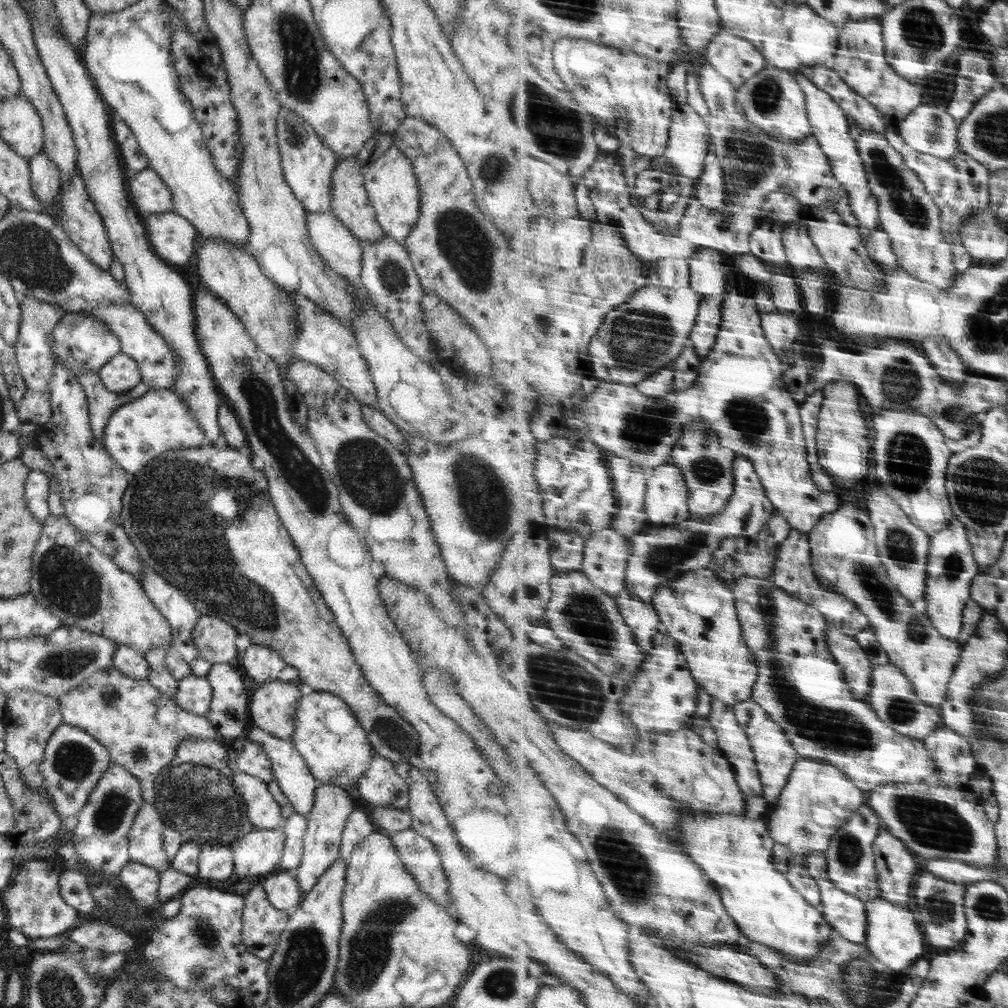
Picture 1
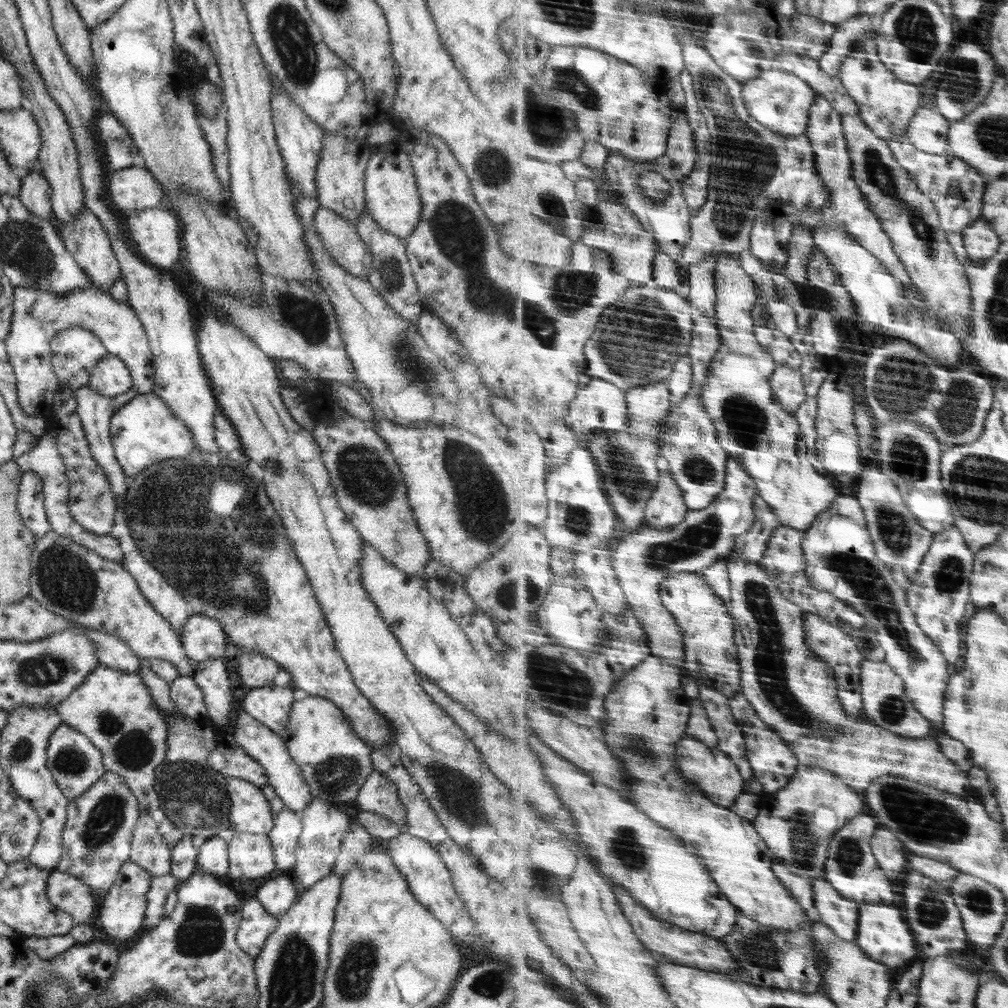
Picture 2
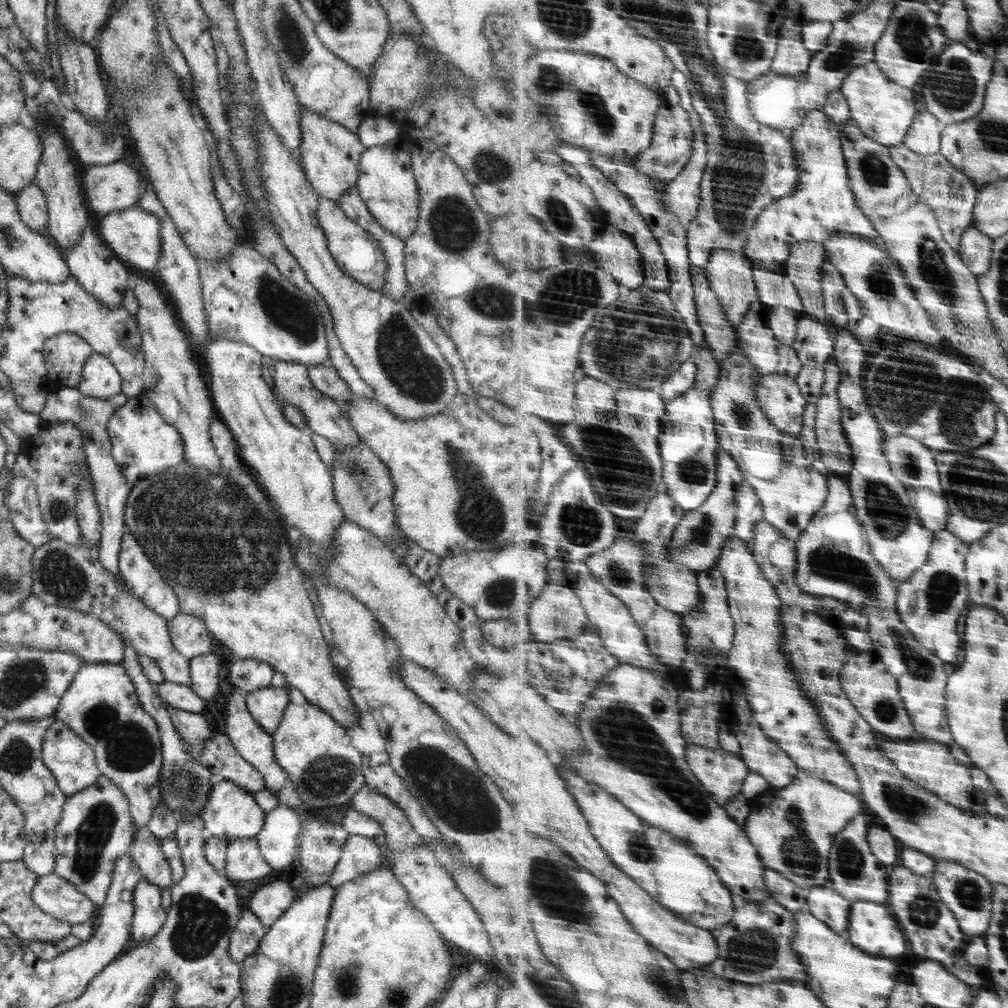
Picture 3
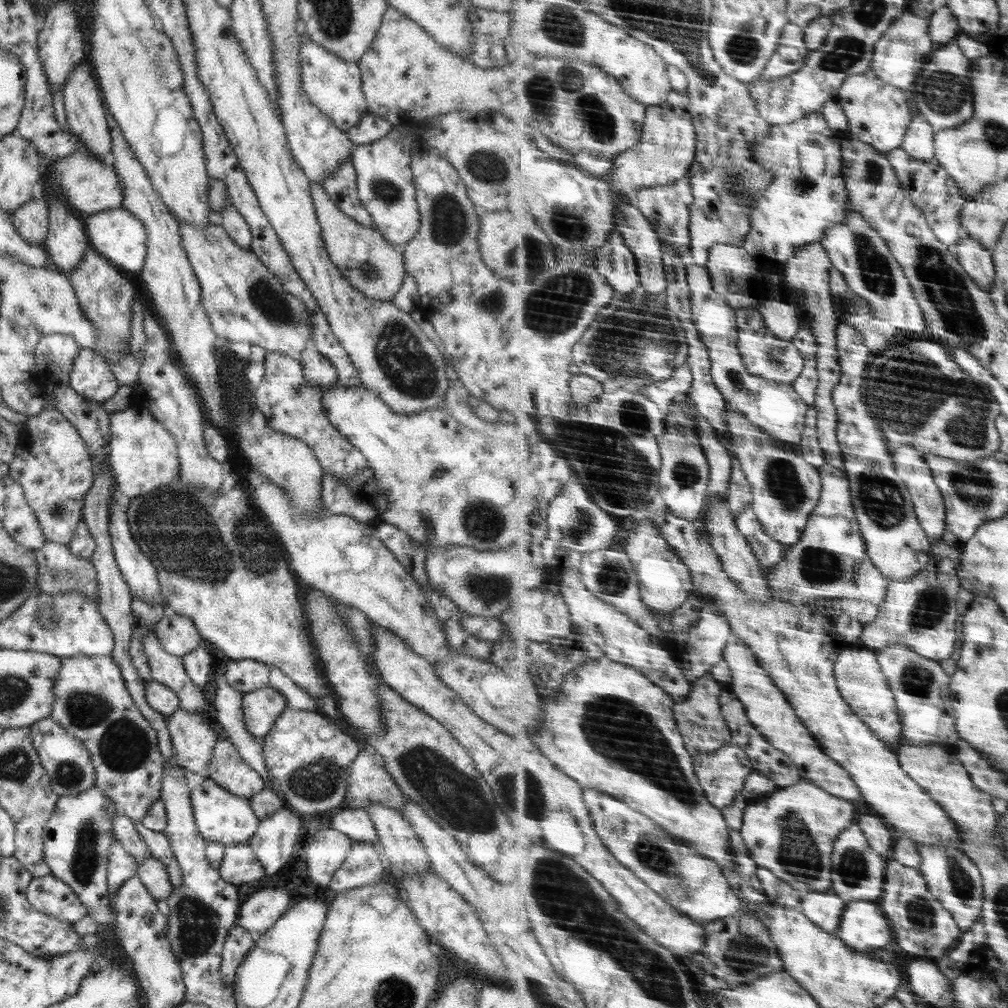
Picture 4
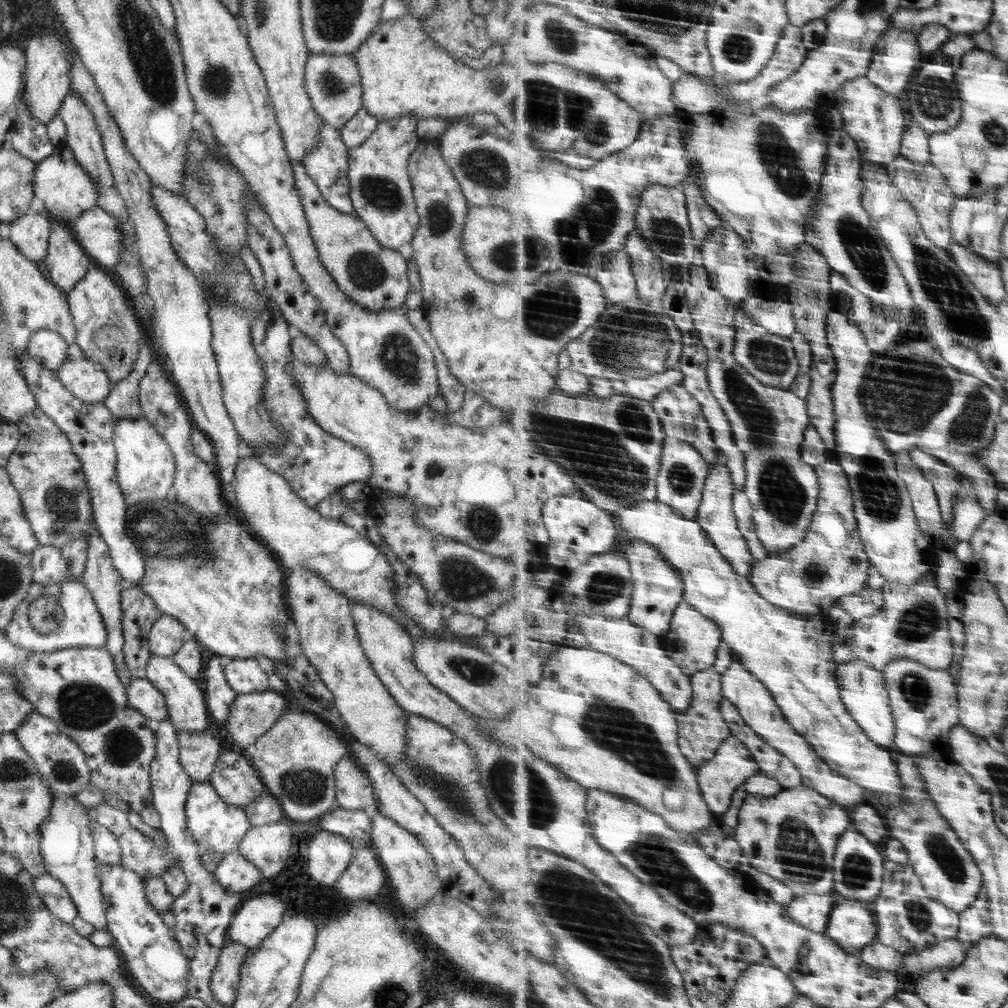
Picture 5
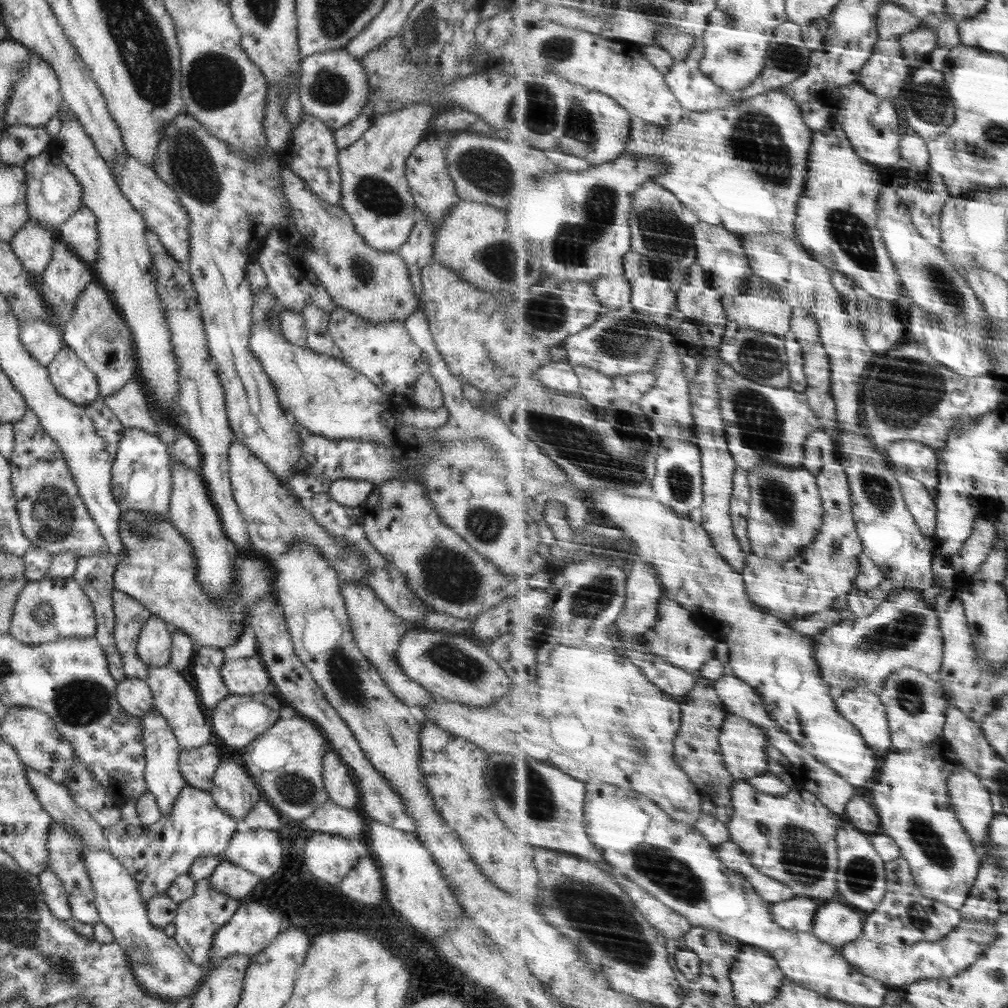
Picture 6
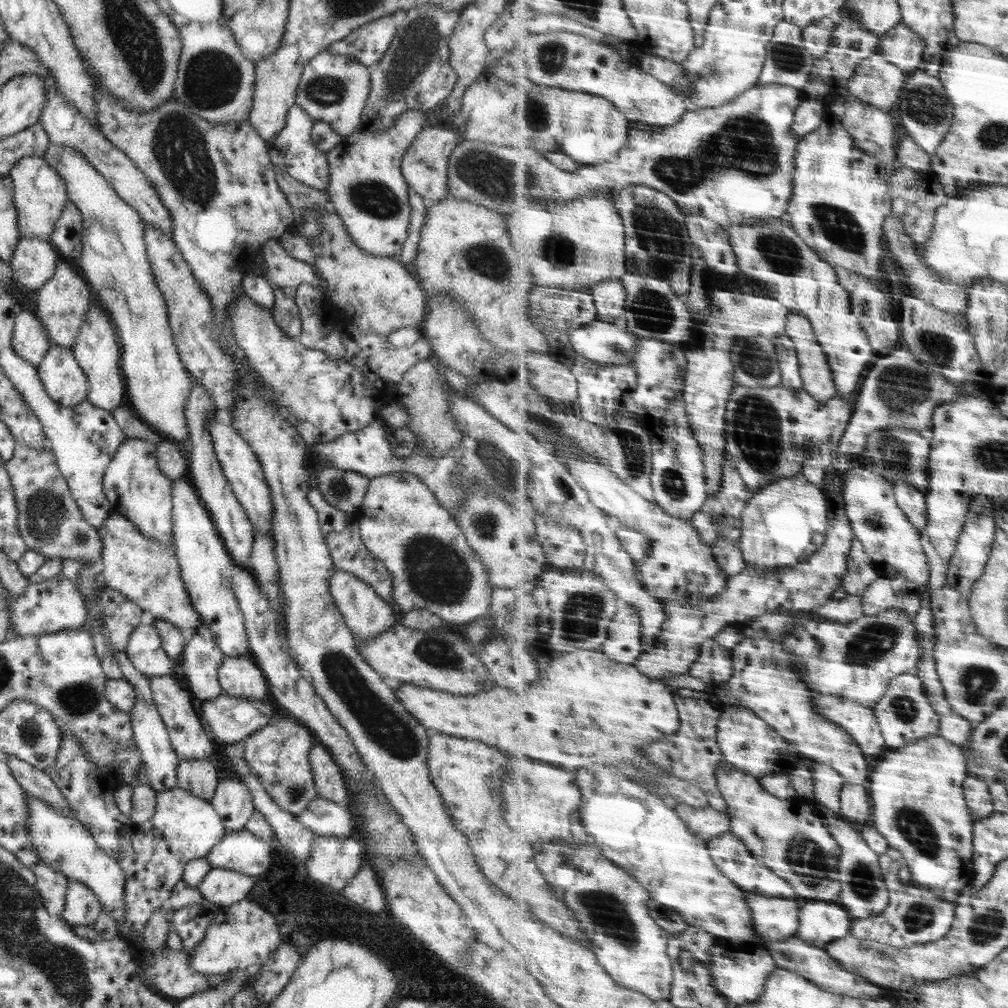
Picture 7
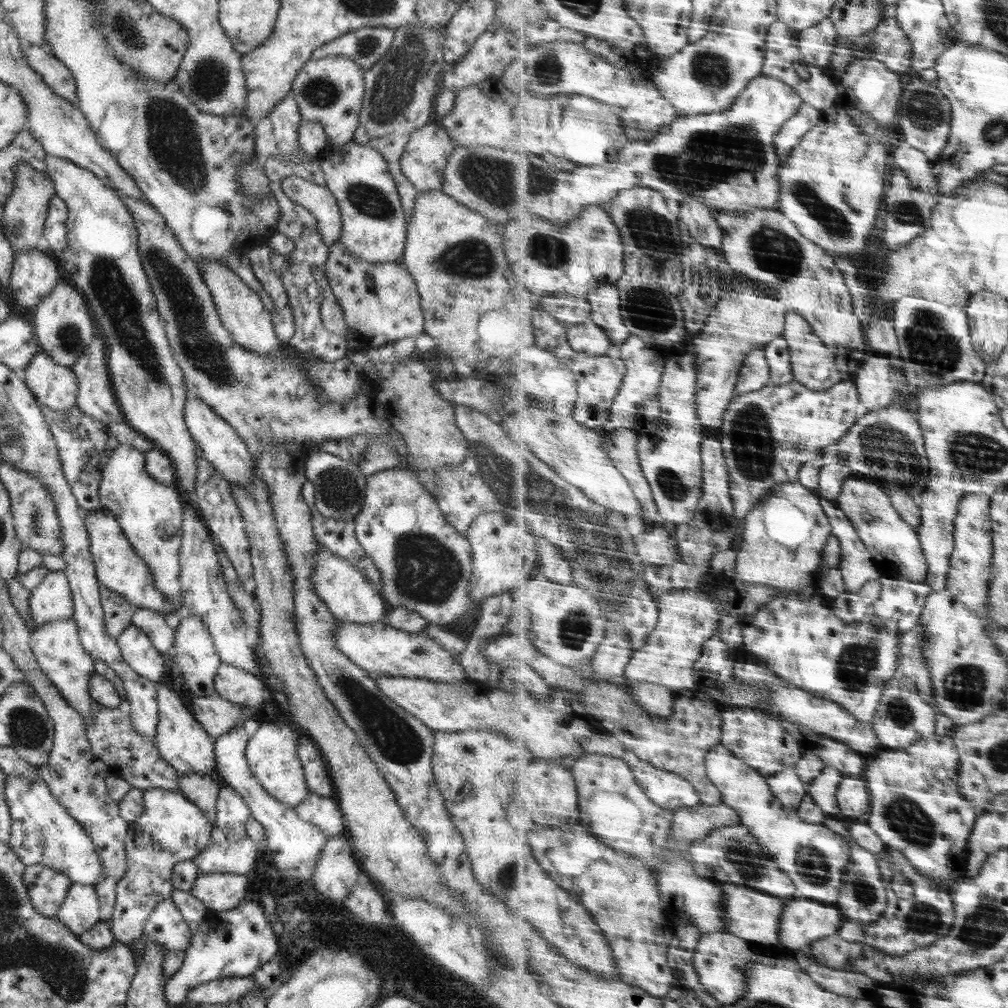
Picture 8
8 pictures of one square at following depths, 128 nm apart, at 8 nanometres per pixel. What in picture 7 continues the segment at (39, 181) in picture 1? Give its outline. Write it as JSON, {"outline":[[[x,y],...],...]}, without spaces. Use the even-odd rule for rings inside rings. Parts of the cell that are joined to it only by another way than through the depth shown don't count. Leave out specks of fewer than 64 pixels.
{"outline":[[[19,237],[8,260],[12,282],[31,292],[41,288],[53,276],[58,257],[48,241]]]}

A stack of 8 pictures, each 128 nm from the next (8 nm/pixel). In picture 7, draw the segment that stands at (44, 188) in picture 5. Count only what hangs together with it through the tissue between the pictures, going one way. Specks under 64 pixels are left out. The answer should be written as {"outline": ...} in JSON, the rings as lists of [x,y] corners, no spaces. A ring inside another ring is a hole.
{"outline":[[[42,155],[21,157],[8,172],[8,177],[11,179],[12,184],[12,203],[15,207],[16,225],[20,238],[48,236],[53,228],[53,224],[56,223],[57,217],[61,214],[64,202],[68,200],[65,185],[55,171],[53,171],[53,176],[55,176],[57,182],[55,182],[53,190],[39,190],[35,186],[35,176],[37,176],[39,168],[51,170],[51,167],[45,163],[45,158]]]}

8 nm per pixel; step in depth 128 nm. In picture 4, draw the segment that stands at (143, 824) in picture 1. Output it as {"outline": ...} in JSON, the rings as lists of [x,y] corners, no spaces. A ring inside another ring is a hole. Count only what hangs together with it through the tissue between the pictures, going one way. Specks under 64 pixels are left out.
{"outline":[[[149,852],[145,855],[145,861],[139,863],[136,871],[137,879],[147,889],[147,893],[157,901],[167,901],[172,887],[165,873],[165,867],[155,860]]]}

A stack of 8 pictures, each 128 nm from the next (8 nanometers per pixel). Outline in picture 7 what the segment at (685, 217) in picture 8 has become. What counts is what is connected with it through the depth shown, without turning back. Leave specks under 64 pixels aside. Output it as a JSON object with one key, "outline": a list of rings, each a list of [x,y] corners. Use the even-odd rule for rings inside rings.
{"outline":[[[687,214],[686,224],[692,241],[695,244],[696,251],[702,256],[709,266],[714,268],[714,272],[721,275],[721,278],[727,276],[729,280],[733,278],[733,274],[742,272],[737,266],[736,254],[734,253],[730,237],[728,236],[727,227],[722,227],[718,222],[707,218],[702,214]]]}

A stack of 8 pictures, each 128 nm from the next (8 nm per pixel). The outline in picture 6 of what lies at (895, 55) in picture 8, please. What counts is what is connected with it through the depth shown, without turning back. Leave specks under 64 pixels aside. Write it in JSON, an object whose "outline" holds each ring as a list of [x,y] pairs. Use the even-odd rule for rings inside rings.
{"outline":[[[927,27],[917,28],[897,39],[908,63],[917,68],[929,62],[932,52],[938,46],[937,33]]]}

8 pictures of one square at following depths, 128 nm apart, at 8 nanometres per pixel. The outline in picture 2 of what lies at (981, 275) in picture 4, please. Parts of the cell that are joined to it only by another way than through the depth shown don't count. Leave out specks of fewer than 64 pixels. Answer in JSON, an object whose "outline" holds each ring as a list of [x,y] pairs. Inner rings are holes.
{"outline":[[[979,220],[971,228],[964,230],[964,245],[969,254],[968,260],[975,265],[982,265],[997,254],[1004,239],[1005,237],[999,236],[992,229],[992,224]]]}

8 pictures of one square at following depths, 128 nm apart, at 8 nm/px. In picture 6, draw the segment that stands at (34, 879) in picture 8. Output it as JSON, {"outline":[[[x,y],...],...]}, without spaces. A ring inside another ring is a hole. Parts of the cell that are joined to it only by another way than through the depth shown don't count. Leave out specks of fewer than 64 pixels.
{"outline":[[[46,869],[37,878],[42,900],[49,912],[59,921],[66,922],[69,920],[71,912],[67,902],[67,894],[64,892],[61,882],[55,877],[55,874]]]}

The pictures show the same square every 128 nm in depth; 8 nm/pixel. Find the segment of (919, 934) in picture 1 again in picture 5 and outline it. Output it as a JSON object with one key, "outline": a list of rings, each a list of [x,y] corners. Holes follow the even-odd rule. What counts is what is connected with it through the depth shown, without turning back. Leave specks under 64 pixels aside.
{"outline":[[[843,902],[833,908],[824,933],[847,952],[859,955],[861,949],[878,938],[876,916],[861,902]]]}

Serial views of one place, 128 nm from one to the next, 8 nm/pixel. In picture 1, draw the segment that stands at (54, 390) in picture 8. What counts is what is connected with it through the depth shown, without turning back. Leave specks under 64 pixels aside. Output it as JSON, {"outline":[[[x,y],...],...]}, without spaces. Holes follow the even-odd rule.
{"outline":[[[114,354],[106,364],[97,370],[99,381],[109,392],[124,393],[142,382],[139,369],[129,356]]]}

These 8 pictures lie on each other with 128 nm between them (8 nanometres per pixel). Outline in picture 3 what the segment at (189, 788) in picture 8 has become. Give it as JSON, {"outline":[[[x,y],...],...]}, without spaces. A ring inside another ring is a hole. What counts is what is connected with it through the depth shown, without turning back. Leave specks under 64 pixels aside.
{"outline":[[[161,702],[162,707],[168,712],[168,717],[173,723],[173,728],[188,746],[188,754],[195,761],[200,760],[204,743],[213,735],[211,721],[206,714],[184,712]]]}

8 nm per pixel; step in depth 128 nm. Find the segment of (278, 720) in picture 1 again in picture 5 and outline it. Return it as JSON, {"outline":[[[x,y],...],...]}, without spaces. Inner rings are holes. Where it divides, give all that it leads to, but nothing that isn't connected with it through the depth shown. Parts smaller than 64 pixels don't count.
{"outline":[[[271,689],[261,692],[251,692],[244,695],[235,695],[233,702],[228,708],[226,723],[223,733],[228,733],[231,740],[242,749],[251,746],[258,736],[261,736],[283,713],[285,708],[285,698]]]}

